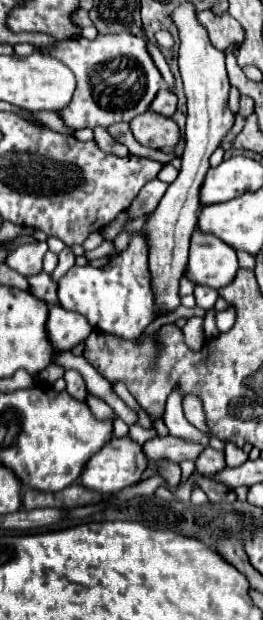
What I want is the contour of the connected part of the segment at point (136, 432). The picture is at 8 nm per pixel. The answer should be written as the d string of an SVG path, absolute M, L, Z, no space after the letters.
M131 425L128 435L137 443L143 445L149 439L155 437L157 432L154 429L144 429L138 425Z

